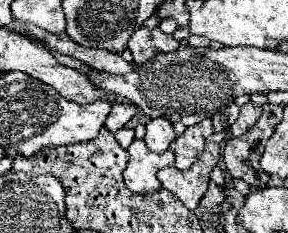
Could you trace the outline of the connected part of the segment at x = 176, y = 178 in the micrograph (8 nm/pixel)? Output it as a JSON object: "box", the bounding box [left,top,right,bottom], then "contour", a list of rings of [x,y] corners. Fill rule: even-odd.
{"box":[158,142,220,210],"contour":[[[208,142],[202,156],[188,170],[178,170],[174,166],[162,168],[158,172],[158,180],[188,210],[194,210],[208,188],[210,172],[218,164],[218,160],[220,160],[220,146],[216,142]]]}

